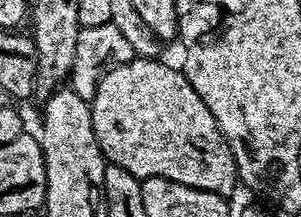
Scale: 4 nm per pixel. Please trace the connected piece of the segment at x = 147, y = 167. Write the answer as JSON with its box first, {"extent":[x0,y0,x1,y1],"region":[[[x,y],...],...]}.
{"extent":[90,57,237,199],"region":[[[134,57],[130,62],[114,66],[99,81],[94,98],[90,99],[93,132],[104,159],[110,165],[125,168],[140,180],[144,178],[168,178],[177,184],[220,194],[225,199],[232,197],[237,187],[235,157],[219,130],[213,112],[201,96],[189,84],[182,69],[166,66],[162,60]]]}

